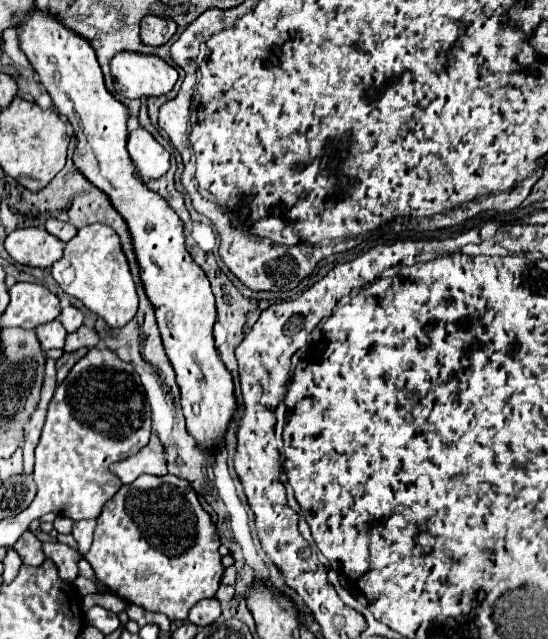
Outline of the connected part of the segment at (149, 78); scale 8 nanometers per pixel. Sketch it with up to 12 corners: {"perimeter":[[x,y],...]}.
{"perimeter":[[159,56],[111,60],[115,90],[131,100],[169,94],[177,70]]}

